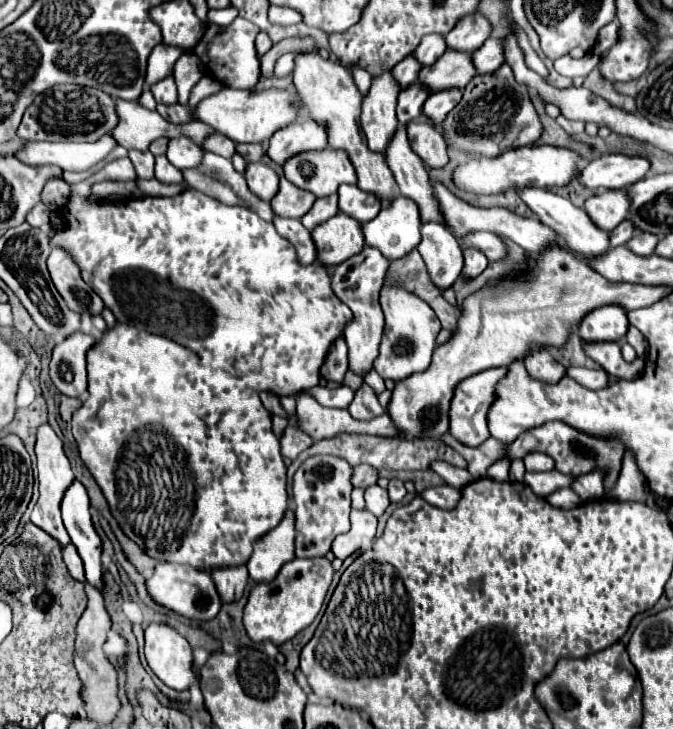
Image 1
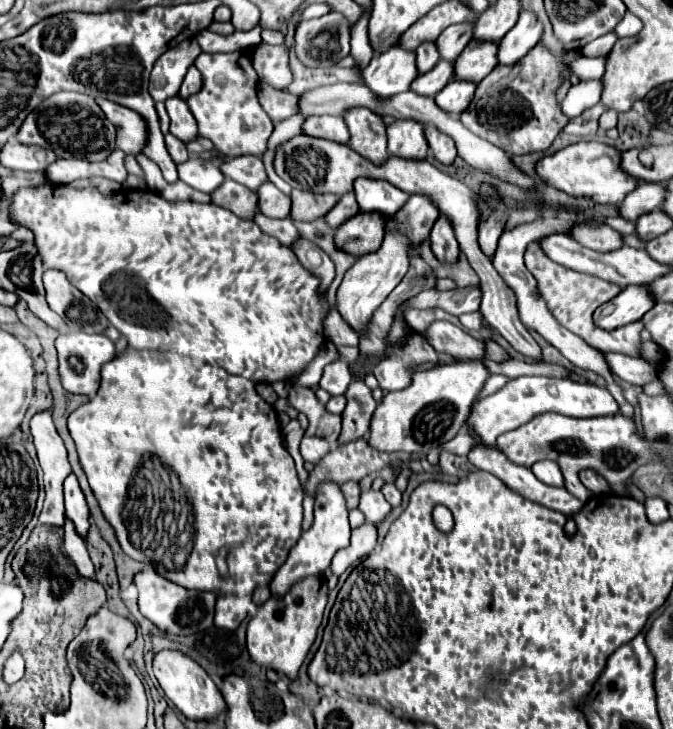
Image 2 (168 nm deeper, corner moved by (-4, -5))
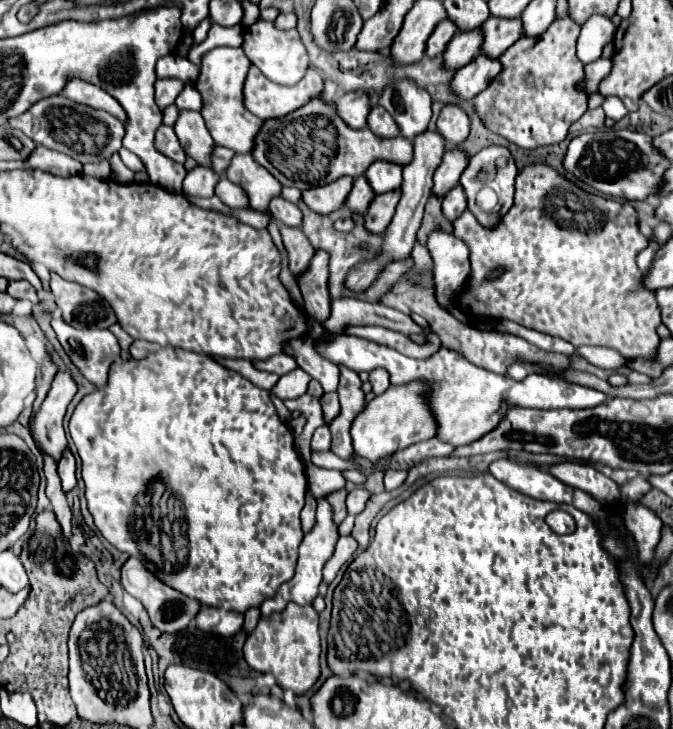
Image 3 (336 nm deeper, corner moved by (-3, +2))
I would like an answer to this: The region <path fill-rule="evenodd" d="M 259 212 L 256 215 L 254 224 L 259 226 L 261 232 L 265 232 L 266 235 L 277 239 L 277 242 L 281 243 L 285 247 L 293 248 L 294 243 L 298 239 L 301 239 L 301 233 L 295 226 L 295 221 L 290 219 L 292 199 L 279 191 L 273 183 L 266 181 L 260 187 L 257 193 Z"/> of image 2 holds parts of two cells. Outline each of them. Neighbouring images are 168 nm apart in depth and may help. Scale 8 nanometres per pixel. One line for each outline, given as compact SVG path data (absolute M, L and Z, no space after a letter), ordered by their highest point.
M266 181L257 193L259 212L271 219L290 219L292 199Z
M258 212L254 224L259 226L261 232L277 239L285 247L293 248L294 243L302 238L295 221L291 219L271 219Z

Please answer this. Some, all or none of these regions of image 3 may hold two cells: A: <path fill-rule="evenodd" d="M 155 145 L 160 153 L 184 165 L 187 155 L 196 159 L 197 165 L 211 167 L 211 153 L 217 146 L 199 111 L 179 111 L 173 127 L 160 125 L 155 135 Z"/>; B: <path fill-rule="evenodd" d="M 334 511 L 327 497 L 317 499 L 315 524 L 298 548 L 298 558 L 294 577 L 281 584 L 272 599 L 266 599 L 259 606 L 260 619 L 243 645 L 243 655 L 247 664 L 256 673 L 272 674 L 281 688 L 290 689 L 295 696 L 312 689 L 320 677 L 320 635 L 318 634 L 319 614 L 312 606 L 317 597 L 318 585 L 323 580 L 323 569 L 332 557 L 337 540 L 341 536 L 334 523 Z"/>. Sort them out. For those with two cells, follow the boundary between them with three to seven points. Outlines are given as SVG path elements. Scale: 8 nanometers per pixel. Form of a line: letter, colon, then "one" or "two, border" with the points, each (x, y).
A: two, border (173, 127), (175, 136), (186, 155)
B: two, border (310, 604), (289, 602), (278, 612), (261, 615)

